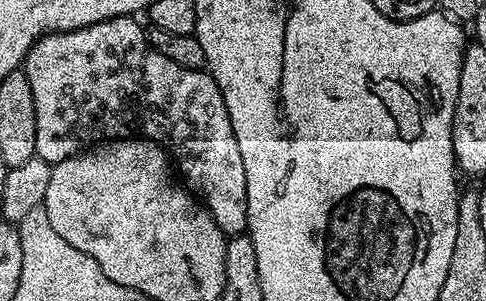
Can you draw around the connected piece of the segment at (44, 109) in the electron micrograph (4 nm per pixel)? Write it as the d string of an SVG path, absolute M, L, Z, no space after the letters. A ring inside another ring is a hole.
M117 16L76 30L51 32L34 41L24 65L36 106L34 155L53 166L87 151L95 143L94 128L102 138L126 138L137 134L166 149L180 176L182 171L185 187L200 197L216 226L220 226L227 237L241 236L248 228L248 182L244 178L240 146L220 86L216 86L209 71L186 69L176 66L172 58L164 58L164 54L150 45L147 29L142 29L136 21L134 16Z

